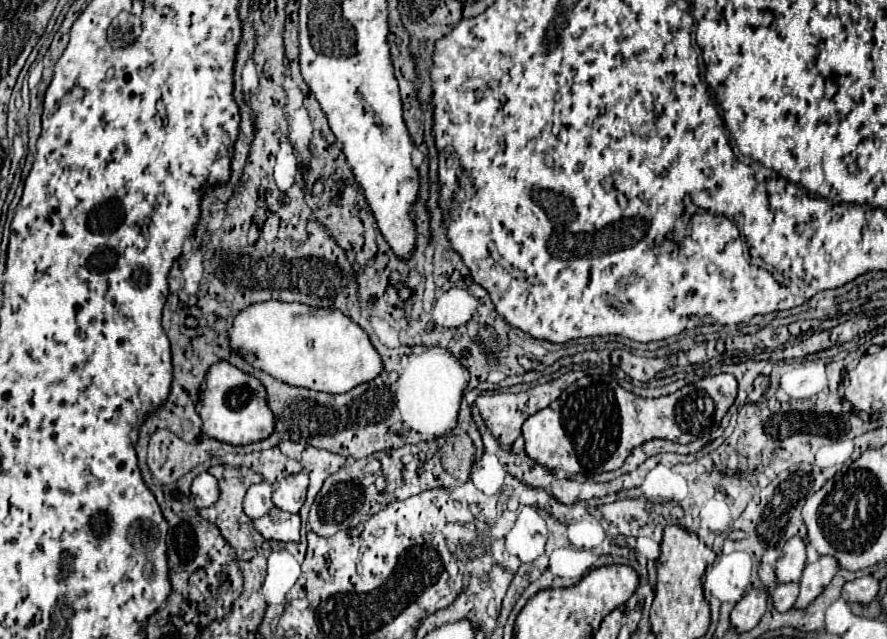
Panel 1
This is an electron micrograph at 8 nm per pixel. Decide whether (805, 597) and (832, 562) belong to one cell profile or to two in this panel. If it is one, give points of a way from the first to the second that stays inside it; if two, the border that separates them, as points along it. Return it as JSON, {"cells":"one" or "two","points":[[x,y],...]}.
{"cells":"one","points":[[809,594]]}

